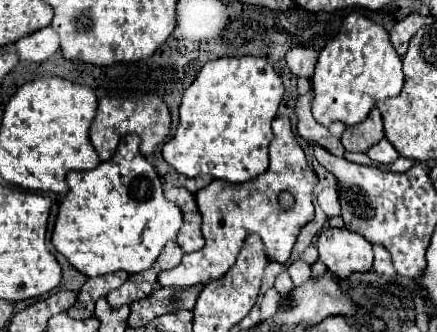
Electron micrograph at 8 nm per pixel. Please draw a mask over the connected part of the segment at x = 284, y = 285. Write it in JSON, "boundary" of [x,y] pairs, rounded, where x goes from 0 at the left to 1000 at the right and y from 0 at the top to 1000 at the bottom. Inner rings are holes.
{"boundary":[[[645,816],[645,822],[632,834],[632,852],[627,852],[627,864],[632,864],[632,877],[636,877],[641,889],[650,889],[650,877],[664,877],[664,870],[673,870],[673,858],[668,858],[668,840],[664,840],[659,816]]]}

